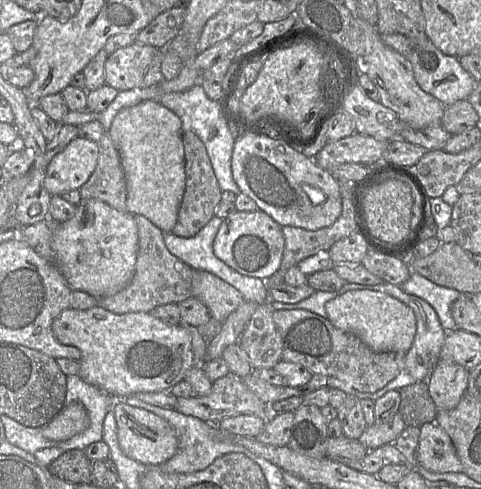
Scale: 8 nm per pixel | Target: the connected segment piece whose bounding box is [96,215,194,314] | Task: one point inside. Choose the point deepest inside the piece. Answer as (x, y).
(160, 278)

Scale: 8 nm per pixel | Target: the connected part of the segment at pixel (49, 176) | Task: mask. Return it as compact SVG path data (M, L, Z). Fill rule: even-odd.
M74 138L48 164L44 178L45 189L51 196L79 189L95 170L98 154L96 142Z

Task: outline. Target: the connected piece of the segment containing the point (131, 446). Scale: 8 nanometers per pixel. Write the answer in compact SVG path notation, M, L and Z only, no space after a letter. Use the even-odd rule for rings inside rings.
M124 399L116 400L112 412L116 419L119 446L128 458L146 466L160 466L177 452L176 431L166 420L144 409L132 407Z

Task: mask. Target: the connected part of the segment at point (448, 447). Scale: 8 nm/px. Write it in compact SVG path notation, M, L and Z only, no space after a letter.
M425 423L420 428L418 463L439 473L463 472L463 466L448 433L437 423Z

